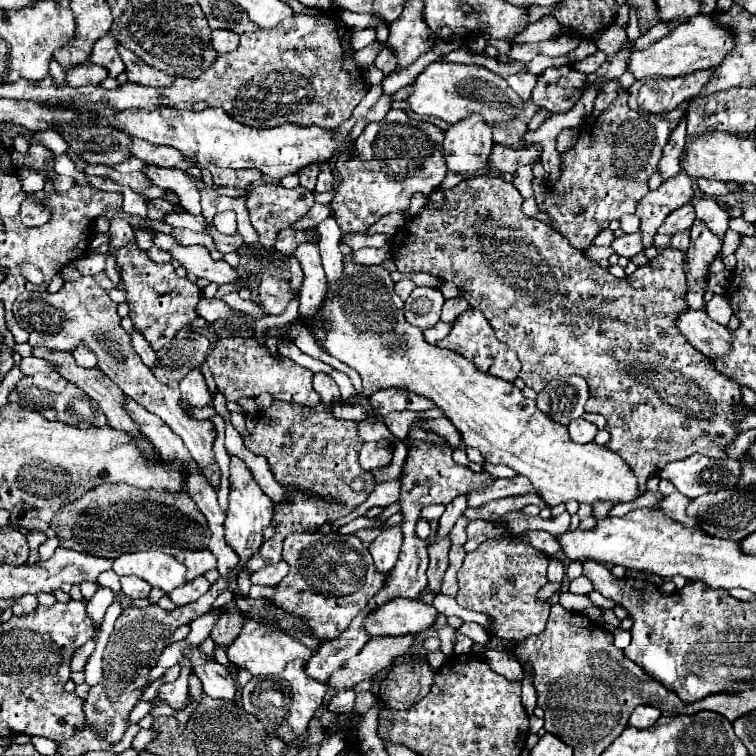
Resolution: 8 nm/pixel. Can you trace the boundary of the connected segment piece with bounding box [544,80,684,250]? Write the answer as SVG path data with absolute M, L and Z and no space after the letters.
M608 82L594 100L594 110L580 128L574 148L562 154L562 174L546 192L544 210L554 220L554 230L560 230L574 248L588 248L592 238L608 228L610 220L622 214L634 214L638 202L648 194L648 180L656 172L662 148L668 144L672 128L682 118L684 110L676 108L670 114L644 116L628 108L629 93L620 90L620 82Z

